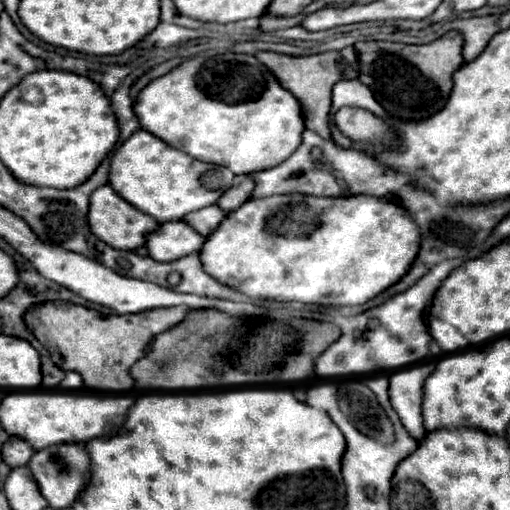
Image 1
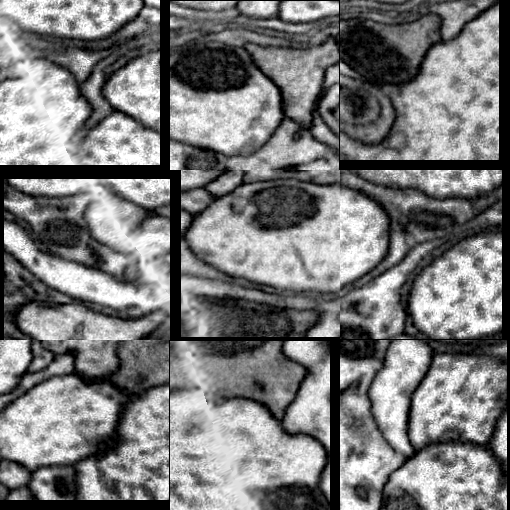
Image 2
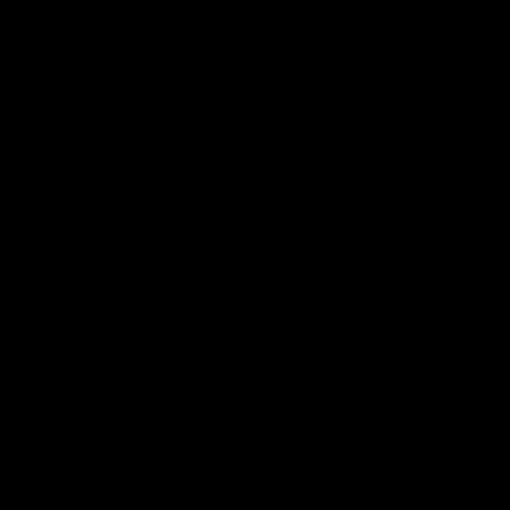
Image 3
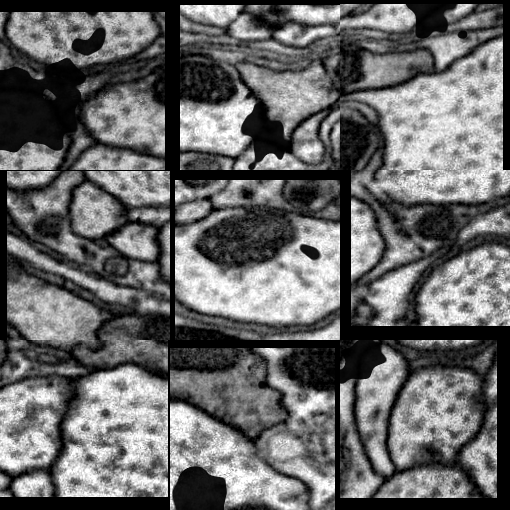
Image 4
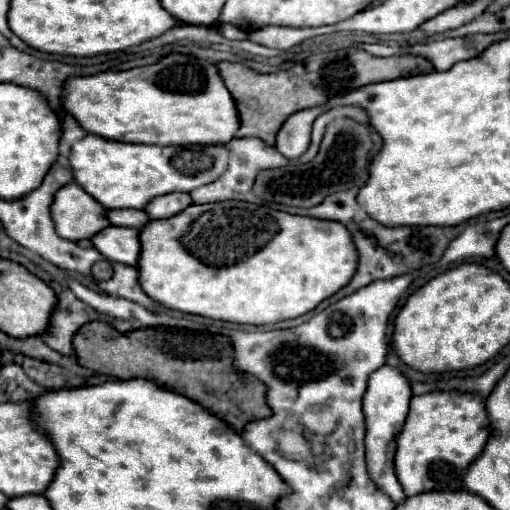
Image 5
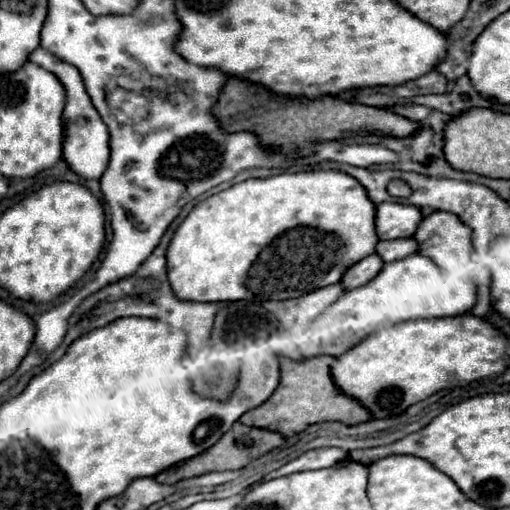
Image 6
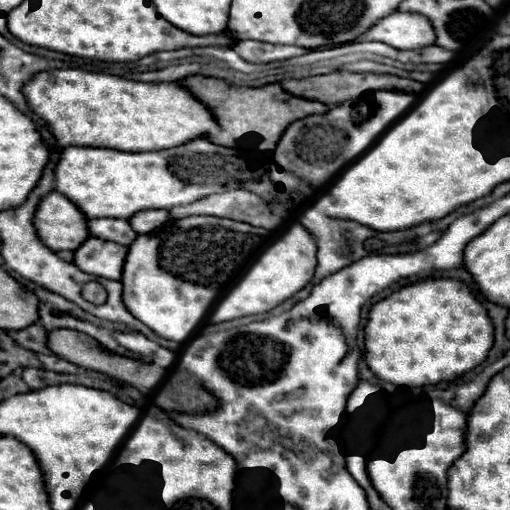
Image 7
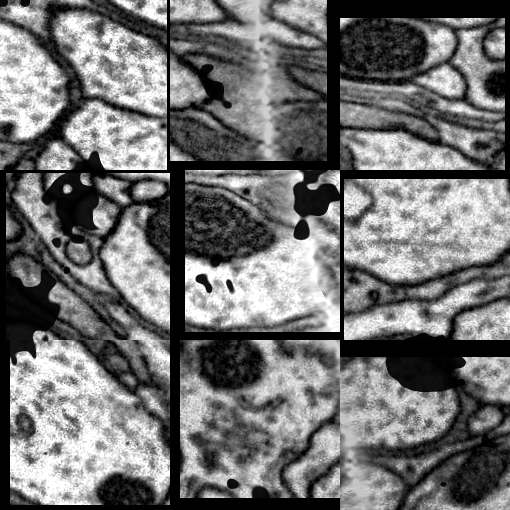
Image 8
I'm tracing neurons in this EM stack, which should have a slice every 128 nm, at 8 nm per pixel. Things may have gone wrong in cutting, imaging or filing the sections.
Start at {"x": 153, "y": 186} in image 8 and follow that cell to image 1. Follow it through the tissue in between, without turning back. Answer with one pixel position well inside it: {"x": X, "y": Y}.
{"x": 240, "y": 192}

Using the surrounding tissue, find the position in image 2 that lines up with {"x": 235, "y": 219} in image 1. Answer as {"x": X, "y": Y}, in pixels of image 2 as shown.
{"x": 240, "y": 199}

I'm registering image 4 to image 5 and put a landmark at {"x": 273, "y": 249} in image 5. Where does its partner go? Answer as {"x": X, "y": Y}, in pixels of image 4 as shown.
{"x": 278, "y": 258}

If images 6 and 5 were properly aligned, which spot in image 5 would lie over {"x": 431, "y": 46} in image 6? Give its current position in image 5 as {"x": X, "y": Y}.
{"x": 19, "y": 403}

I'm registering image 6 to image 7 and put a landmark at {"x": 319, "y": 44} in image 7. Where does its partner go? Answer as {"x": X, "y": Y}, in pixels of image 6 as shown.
{"x": 270, "y": 477}

